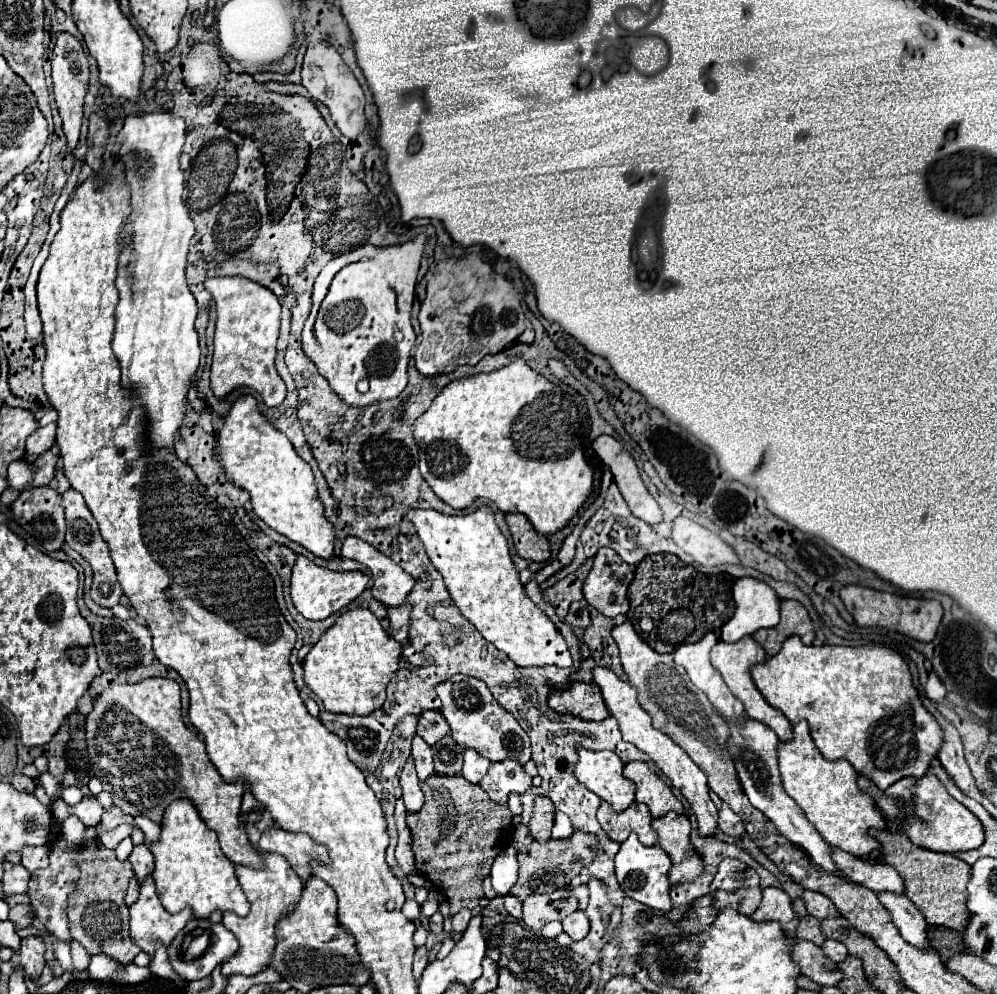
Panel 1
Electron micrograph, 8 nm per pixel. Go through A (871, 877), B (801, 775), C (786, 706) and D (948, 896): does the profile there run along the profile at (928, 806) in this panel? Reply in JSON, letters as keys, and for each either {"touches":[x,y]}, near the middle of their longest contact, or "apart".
{"A":"apart","B":{"touches":[872,800]},"C":{"touches":[893,782]},"D":{"touches":[915,844]}}

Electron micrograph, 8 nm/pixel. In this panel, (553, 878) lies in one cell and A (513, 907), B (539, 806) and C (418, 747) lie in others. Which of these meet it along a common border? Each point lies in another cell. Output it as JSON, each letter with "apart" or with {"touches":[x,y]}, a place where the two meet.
{"A":{"touches":[515,896]},"B":{"touches":[542,840]},"C":"apart"}

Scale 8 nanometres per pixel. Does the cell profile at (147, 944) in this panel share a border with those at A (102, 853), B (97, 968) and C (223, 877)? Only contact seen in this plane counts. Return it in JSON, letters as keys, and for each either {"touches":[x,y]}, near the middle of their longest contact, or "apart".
{"A":{"touches":[129,930]},"B":"apart","C":{"touches":[162,903]}}

